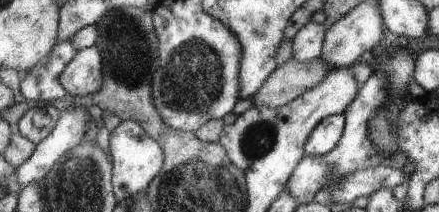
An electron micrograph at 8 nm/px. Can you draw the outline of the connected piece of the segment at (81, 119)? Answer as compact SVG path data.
M84 106L68 109L62 111L54 131L37 144L34 155L16 168L18 183L22 188L32 182L43 182L58 159L84 139L90 115Z

